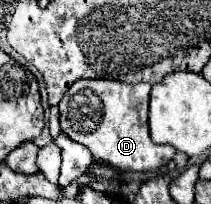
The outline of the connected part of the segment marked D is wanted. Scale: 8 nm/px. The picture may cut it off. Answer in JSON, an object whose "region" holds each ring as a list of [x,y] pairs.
{"region":[[[76,80],[60,100],[60,126],[74,142],[84,144],[96,160],[118,170],[148,172],[166,166],[176,150],[152,142],[148,134],[148,100],[152,86],[148,82],[122,84],[118,80]]]}

